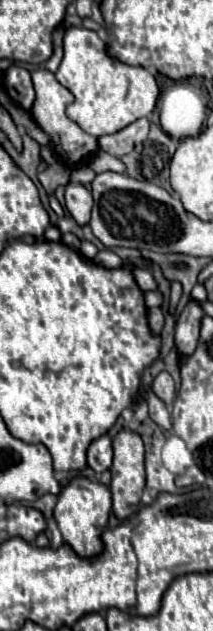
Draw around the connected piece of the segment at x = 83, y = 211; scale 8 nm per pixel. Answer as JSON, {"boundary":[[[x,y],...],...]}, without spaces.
{"boundary":[[[87,166],[74,169],[70,175],[70,184],[66,186],[66,206],[78,224],[86,224],[90,220],[92,194],[86,190],[85,184],[90,184],[95,176]]]}

